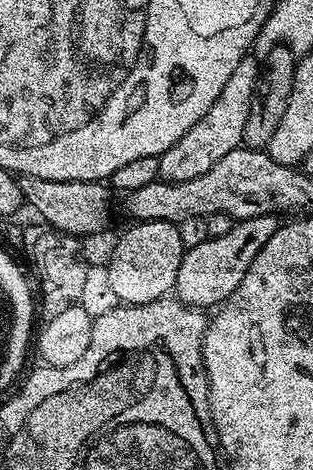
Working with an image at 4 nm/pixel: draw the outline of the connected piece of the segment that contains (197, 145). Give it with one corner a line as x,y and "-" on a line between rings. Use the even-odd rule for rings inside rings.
255,56
244,57
234,67
230,79
226,79
226,87
214,99
214,103
196,120
194,127
186,131
165,153
160,154
160,180
186,183
186,179
198,179
198,175
206,175
222,155
230,155
230,151
241,148
246,131
246,118
250,115
250,99
254,99
254,87
260,78
260,61

